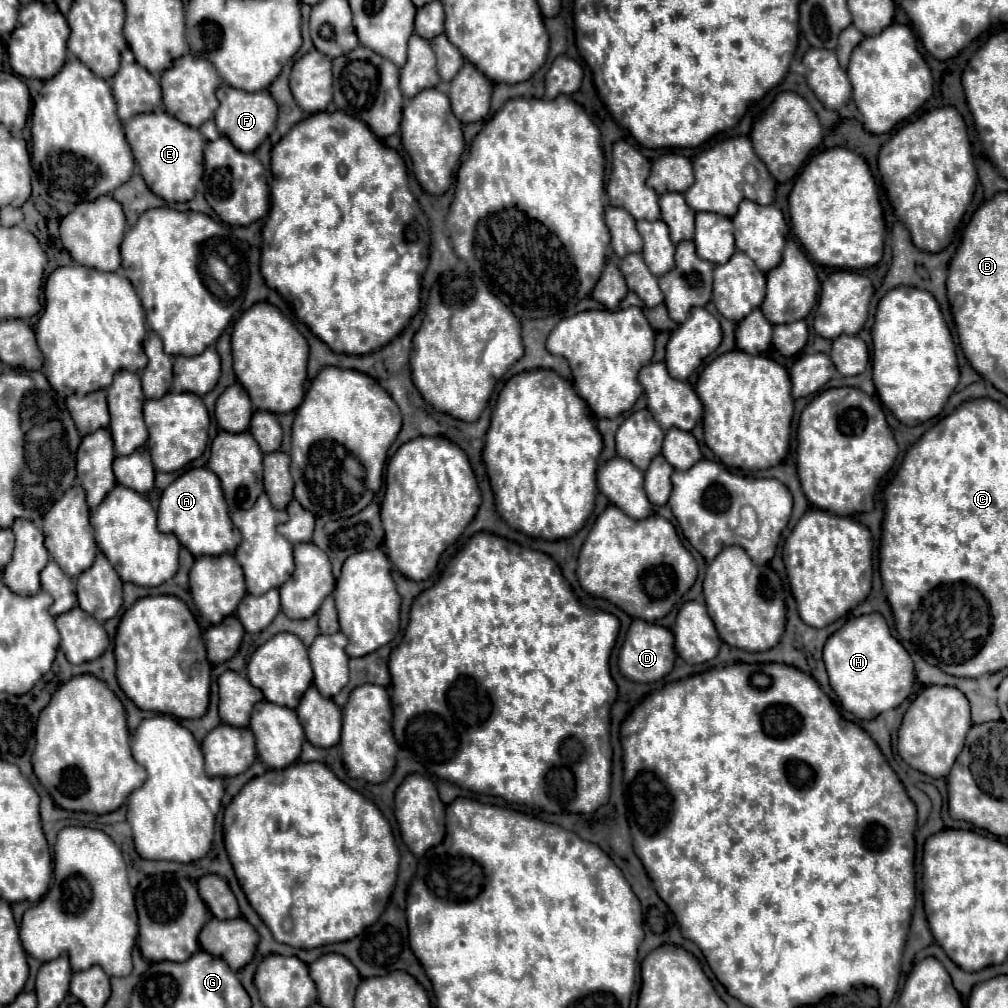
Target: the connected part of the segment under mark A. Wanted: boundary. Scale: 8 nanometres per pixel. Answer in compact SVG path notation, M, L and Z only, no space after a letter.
M206 467L182 473L164 489L158 507L158 527L164 533L174 533L194 557L234 553L236 545L240 543L240 531L228 517L220 481Z

